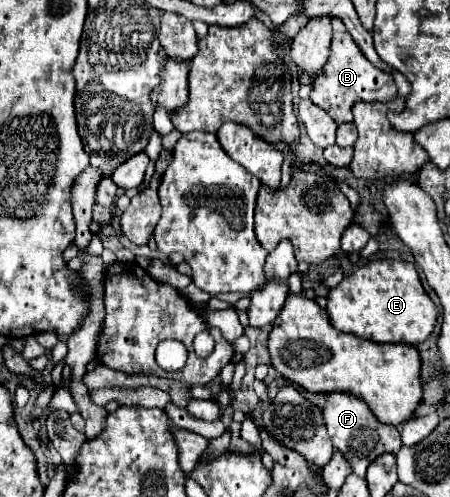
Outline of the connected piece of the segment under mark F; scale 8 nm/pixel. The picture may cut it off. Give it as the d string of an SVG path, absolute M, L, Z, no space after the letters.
M346 392L326 394L326 402L322 406L322 418L326 422L326 430L334 448L348 460L348 464L352 466L352 472L358 476L366 474L366 468L374 458L378 458L384 452L396 454L402 446L400 432L390 424L378 422L370 412L370 408L366 406L366 402L362 402L352 394L346 394Z

